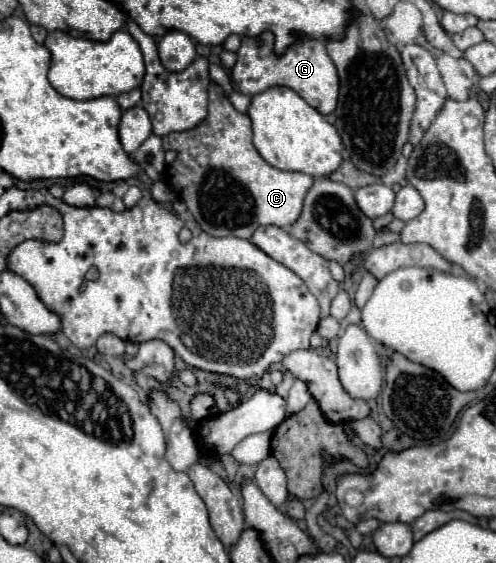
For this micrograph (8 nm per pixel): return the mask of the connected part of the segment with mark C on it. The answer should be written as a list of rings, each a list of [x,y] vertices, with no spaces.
[[[211,81],[209,85],[209,115],[193,129],[189,131],[179,131],[179,133],[169,133],[163,137],[163,149],[165,151],[175,151],[177,157],[171,163],[171,167],[165,173],[167,183],[171,189],[185,201],[187,209],[193,213],[195,221],[201,225],[201,229],[213,237],[243,237],[249,239],[257,227],[263,225],[277,225],[281,229],[291,227],[297,217],[301,215],[303,199],[305,193],[309,191],[313,177],[305,173],[295,173],[295,171],[281,171],[271,167],[253,147],[251,141],[251,119],[245,113],[239,113],[221,85]]]

